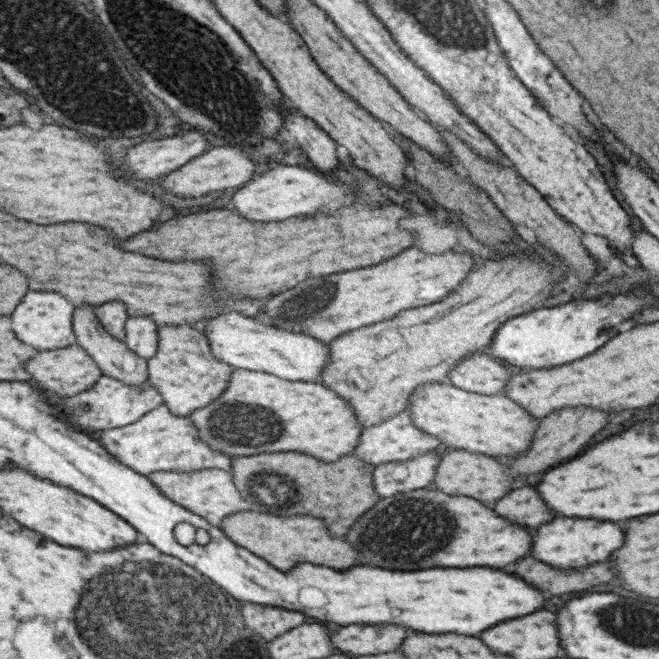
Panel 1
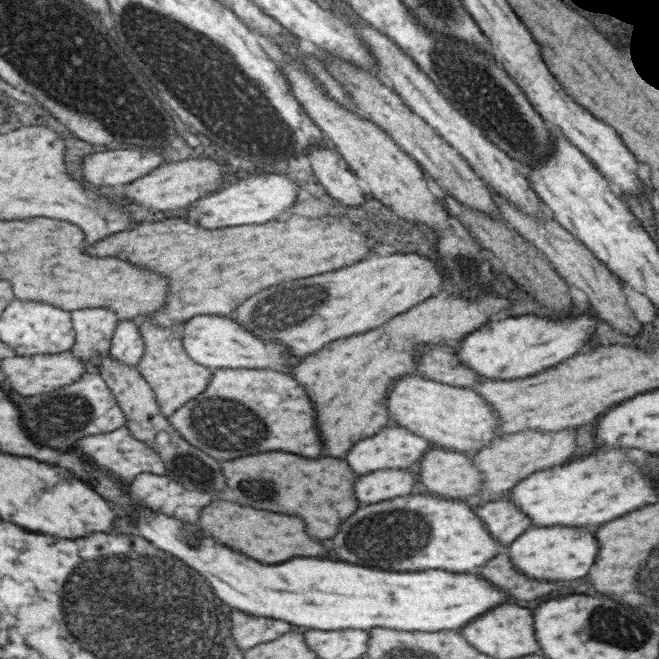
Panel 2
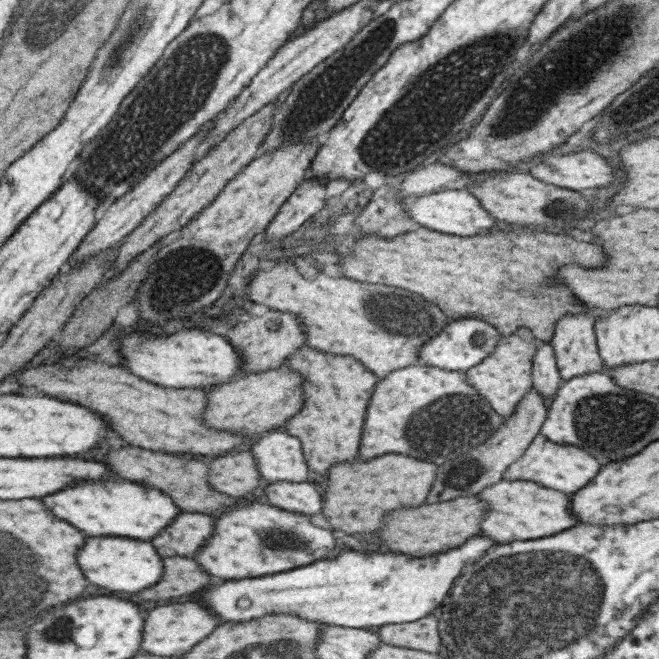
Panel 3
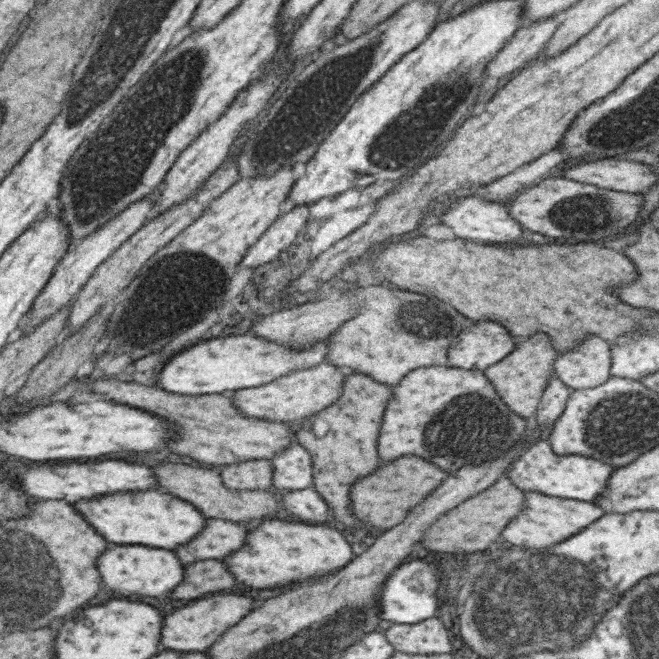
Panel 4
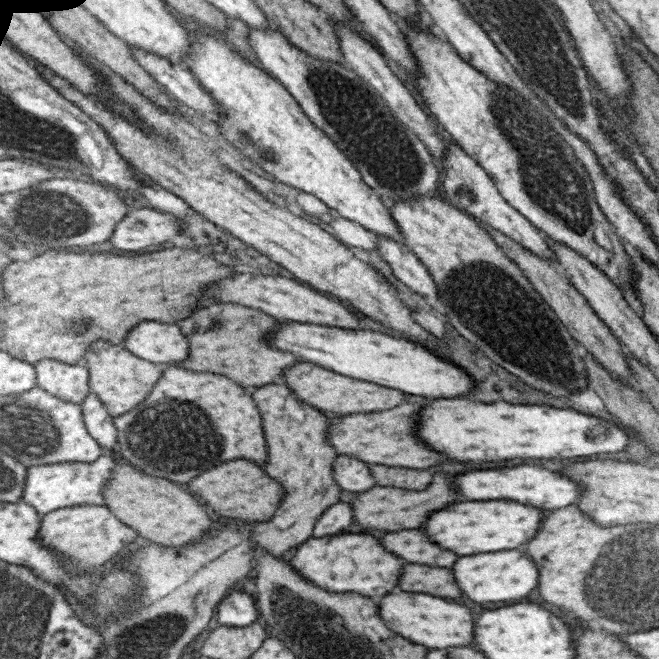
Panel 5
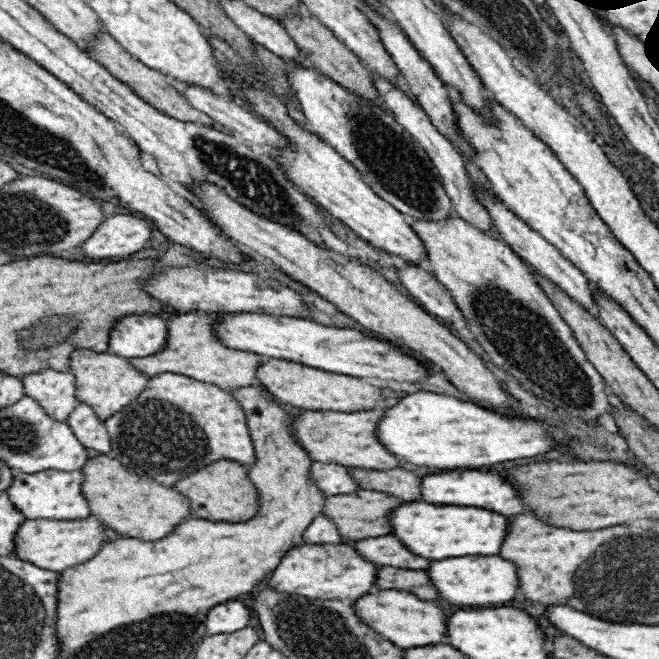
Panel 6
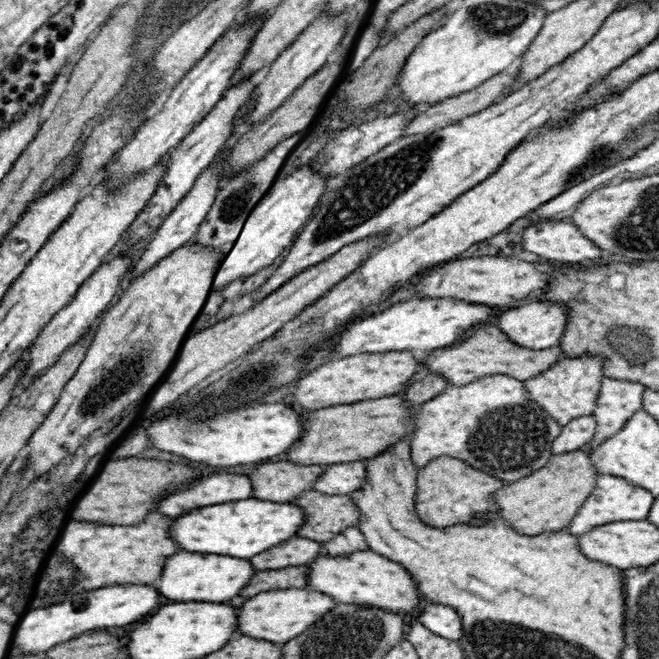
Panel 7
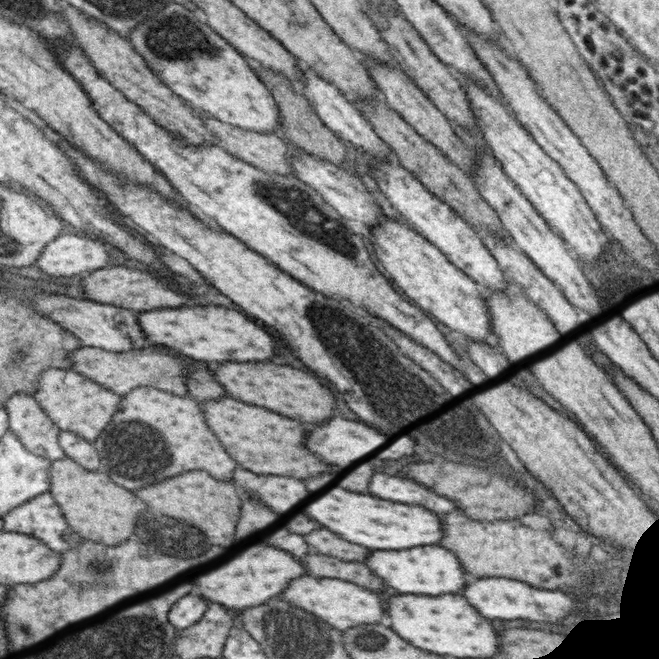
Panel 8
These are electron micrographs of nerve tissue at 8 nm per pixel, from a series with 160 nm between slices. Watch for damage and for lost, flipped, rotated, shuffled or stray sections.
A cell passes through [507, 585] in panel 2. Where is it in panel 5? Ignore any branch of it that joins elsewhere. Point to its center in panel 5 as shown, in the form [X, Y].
[439, 582]

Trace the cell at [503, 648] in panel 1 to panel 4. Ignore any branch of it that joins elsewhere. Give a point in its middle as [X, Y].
[201, 624]

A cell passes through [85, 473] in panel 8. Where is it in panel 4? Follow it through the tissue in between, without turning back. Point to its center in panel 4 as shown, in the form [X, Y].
[473, 526]

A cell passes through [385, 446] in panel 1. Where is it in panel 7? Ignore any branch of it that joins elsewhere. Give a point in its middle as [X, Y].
[344, 479]

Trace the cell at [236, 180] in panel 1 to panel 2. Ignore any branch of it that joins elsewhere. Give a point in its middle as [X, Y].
[173, 186]

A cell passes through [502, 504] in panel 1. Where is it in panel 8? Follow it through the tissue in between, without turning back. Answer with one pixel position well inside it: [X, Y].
[322, 541]

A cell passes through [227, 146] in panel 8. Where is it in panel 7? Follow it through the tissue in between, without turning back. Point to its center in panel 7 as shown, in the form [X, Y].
[438, 117]

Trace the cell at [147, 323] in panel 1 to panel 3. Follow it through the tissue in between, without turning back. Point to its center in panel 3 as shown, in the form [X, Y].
[547, 380]

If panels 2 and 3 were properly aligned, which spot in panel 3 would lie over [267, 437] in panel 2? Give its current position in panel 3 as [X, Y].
[391, 437]

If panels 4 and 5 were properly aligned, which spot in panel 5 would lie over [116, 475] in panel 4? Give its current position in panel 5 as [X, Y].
[542, 475]

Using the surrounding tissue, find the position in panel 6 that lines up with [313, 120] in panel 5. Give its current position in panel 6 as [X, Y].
[313, 120]

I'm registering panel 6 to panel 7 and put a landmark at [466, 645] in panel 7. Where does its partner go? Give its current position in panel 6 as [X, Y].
[190, 646]

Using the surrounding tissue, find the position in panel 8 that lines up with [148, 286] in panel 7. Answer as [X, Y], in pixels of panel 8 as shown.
[525, 296]

